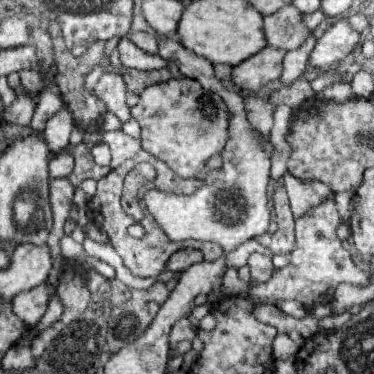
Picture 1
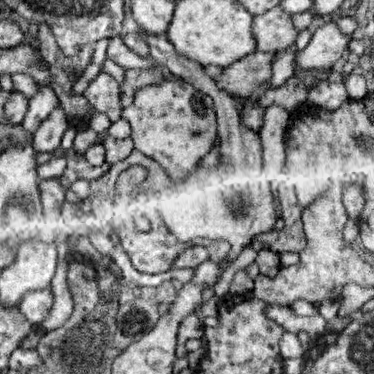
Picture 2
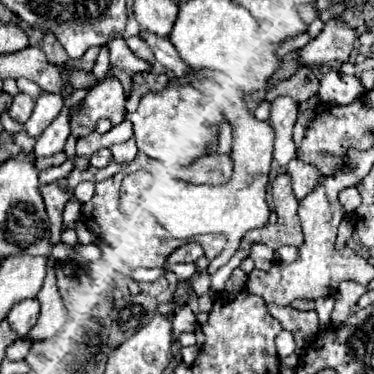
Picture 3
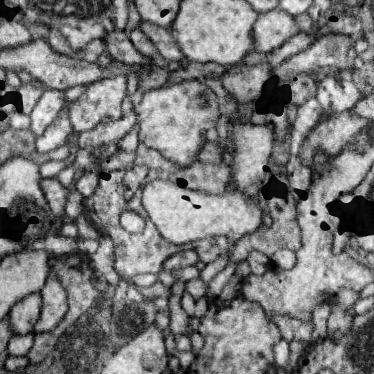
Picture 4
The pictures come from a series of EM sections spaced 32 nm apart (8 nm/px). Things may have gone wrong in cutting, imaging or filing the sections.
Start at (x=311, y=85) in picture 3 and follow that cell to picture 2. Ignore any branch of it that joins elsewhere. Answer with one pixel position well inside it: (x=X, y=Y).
(x=293, y=94)

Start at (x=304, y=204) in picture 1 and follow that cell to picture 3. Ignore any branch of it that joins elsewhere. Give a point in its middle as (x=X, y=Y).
(x=305, y=178)

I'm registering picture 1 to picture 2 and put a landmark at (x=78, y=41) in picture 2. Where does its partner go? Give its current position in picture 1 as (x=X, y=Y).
(x=86, y=39)

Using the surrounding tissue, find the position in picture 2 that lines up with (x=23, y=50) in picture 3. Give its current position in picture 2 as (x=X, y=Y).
(x=18, y=46)

